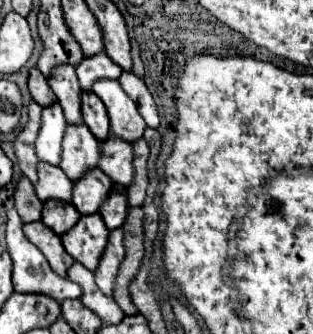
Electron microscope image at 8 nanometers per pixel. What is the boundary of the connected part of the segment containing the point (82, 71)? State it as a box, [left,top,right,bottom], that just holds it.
[77,52,123,90]

